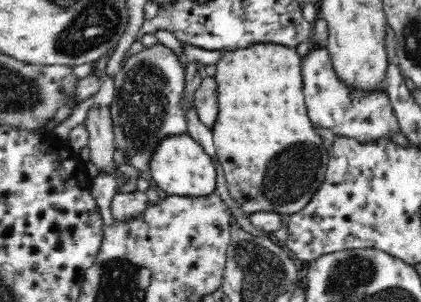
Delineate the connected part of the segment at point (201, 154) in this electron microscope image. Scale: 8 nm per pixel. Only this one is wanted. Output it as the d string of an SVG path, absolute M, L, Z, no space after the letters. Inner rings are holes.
M187 133L166 138L160 142L154 150L154 156L150 160L150 170L147 177L154 182L168 195L198 197L210 196L216 192L216 166L210 155L196 140L193 140Z

